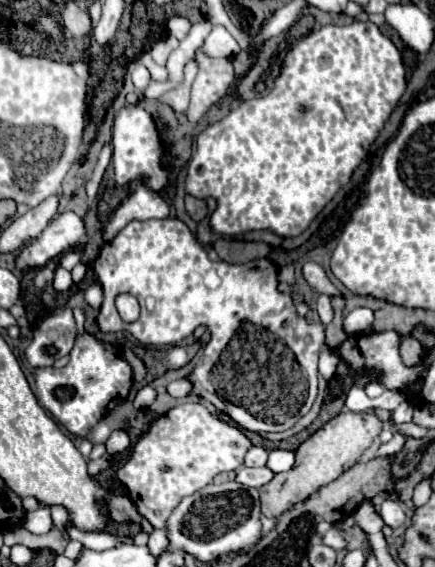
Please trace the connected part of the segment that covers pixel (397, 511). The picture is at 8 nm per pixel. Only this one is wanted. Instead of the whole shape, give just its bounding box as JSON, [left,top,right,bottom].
[385,501,405,529]

